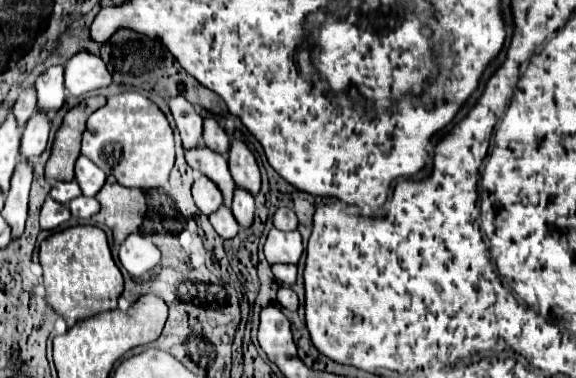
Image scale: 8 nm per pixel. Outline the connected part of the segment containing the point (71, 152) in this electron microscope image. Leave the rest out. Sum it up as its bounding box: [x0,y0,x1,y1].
[45,96,105,180]

